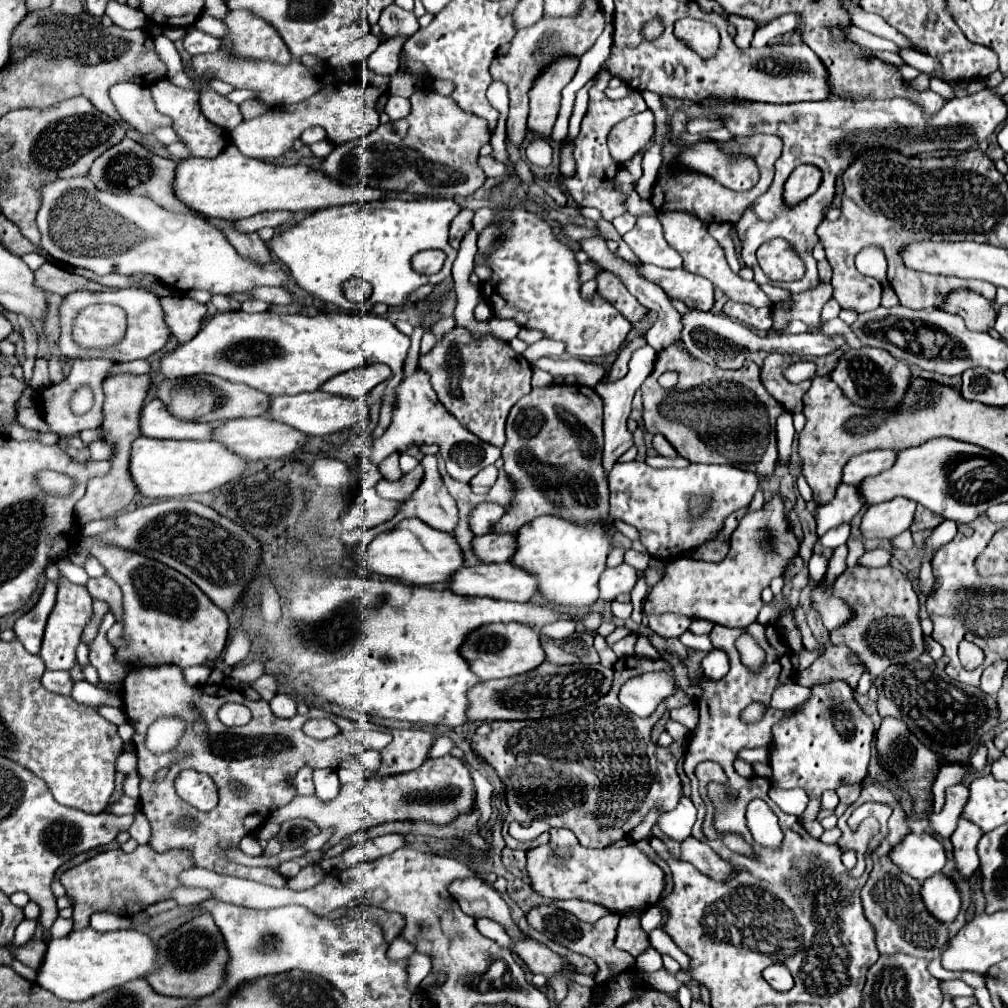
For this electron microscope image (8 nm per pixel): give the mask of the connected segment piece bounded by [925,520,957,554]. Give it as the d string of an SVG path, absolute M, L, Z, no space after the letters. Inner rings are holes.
M953 520L941 522L941 524L933 530L933 534L925 540L925 550L927 550L929 554L935 554L941 546L949 544L949 542L955 538L955 534L957 534L957 524L955 524Z

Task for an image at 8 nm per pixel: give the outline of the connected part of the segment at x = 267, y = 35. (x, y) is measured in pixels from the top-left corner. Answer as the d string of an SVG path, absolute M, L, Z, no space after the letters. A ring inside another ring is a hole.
M233 10L225 18L225 24L229 26L227 50L233 54L239 54L243 58L273 60L279 64L287 64L291 60L291 54L277 30L271 28L265 20L257 18L253 12Z

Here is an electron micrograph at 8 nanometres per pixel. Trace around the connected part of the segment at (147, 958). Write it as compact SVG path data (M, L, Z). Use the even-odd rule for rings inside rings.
M91 926L83 930L73 930L63 938L51 938L47 942L47 952L37 970L37 984L57 998L63 1000L87 1000L109 988L117 988L133 978L145 978L153 968L157 958L155 944L151 938L137 930L115 930L97 932Z

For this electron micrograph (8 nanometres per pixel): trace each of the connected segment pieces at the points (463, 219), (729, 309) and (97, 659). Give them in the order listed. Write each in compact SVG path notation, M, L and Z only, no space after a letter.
M461 210L451 220L451 226L449 226L449 242L451 242L453 248L459 248L465 230L471 226L471 220L473 220L473 210Z
M725 302L723 312L729 318L737 318L739 322L753 326L757 330L769 330L773 326L773 316L771 316L771 308L751 308L749 304L741 304L741 302Z
M107 612L105 618L103 618L103 622L101 622L101 628L99 628L99 634L97 634L95 642L89 646L91 664L97 668L99 678L105 684L109 684L109 682L123 682L125 676L131 670L129 664L121 662L115 656L115 650L113 650L113 646L107 640L107 630L113 624L115 624L115 616L113 616L113 612Z

